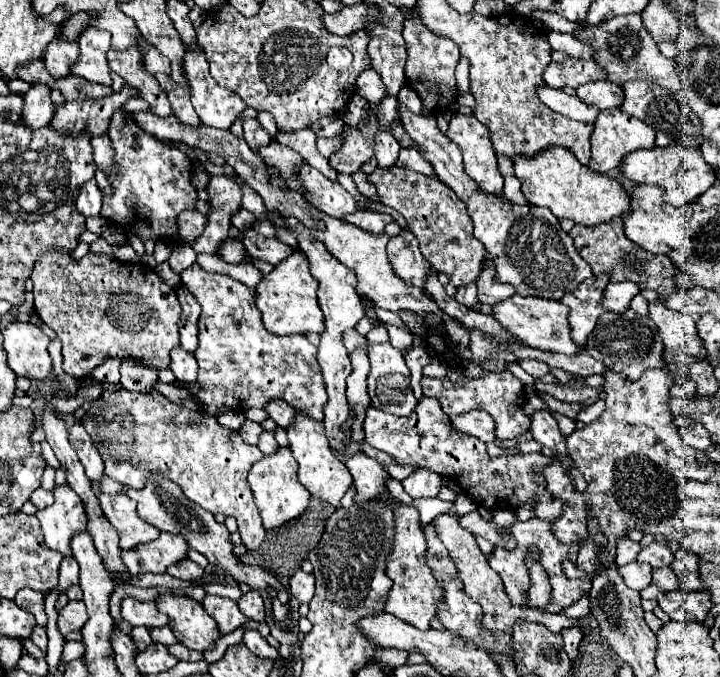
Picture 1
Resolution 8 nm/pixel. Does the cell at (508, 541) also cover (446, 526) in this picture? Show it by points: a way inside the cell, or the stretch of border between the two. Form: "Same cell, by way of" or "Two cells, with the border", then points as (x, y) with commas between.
Two cells, with the border (460, 518), (458, 520), (458, 526), (463, 527), (463, 529), (466, 529), (467, 531), (469, 531), (471, 535), (474, 535), (476, 537)

